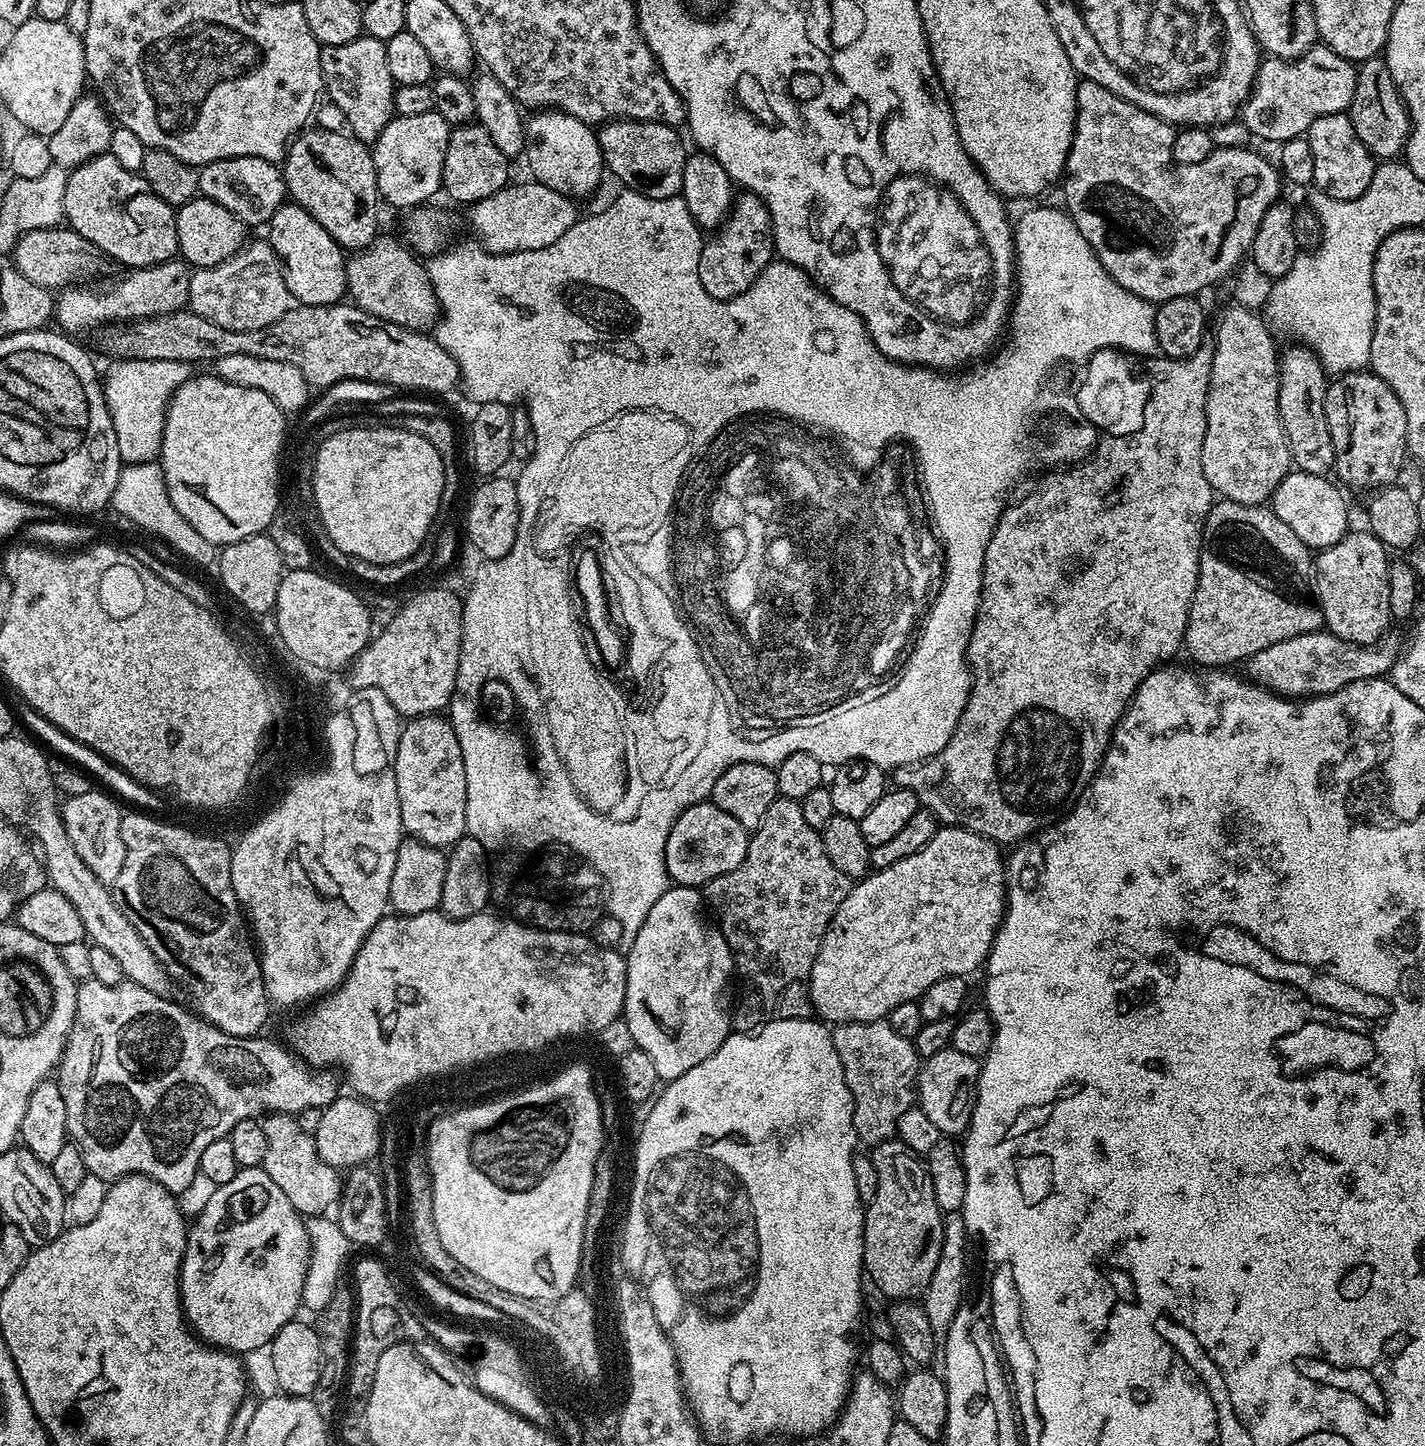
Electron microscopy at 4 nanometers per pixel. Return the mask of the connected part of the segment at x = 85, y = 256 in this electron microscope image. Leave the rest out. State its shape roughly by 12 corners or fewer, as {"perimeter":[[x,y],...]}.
{"perimeter":[[67,226],[23,233],[10,259],[63,290],[104,274],[109,257]]}

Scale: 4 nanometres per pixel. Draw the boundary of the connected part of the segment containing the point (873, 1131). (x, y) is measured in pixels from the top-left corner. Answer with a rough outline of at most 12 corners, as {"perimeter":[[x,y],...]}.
{"perimeter":[[884,1020],[832,1028],[854,1130],[875,1146],[917,1103],[921,1057]]}

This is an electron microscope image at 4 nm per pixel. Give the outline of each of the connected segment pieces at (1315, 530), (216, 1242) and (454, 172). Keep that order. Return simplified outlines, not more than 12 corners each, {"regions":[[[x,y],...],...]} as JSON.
{"regions":[[[1293,470],[1270,507],[1309,550],[1350,530],[1328,476]],[[263,1167],[188,1229],[189,1329],[233,1354],[297,1319],[305,1217]],[[480,123],[453,127],[443,191],[463,206],[506,187],[510,160]]]}

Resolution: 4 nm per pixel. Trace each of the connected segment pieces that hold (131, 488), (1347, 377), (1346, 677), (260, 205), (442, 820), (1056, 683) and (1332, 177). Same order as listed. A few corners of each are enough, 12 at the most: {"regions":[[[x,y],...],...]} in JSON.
{"regions":[[[159,463],[124,464],[111,507],[196,564],[206,542],[170,502]],[[1370,370],[1326,390],[1334,476],[1397,483],[1406,410]],[[1321,630],[1274,642],[1247,675],[1311,698],[1387,677],[1402,644]],[[266,158],[203,165],[199,195],[246,226],[286,203],[281,165]],[[413,716],[394,774],[411,839],[448,850],[468,830],[452,721]],[[1212,349],[1013,499],[950,742],[895,769],[1015,846],[1184,643]],[[1326,114],[1306,137],[1312,184],[1358,198],[1377,161],[1347,114]]]}

